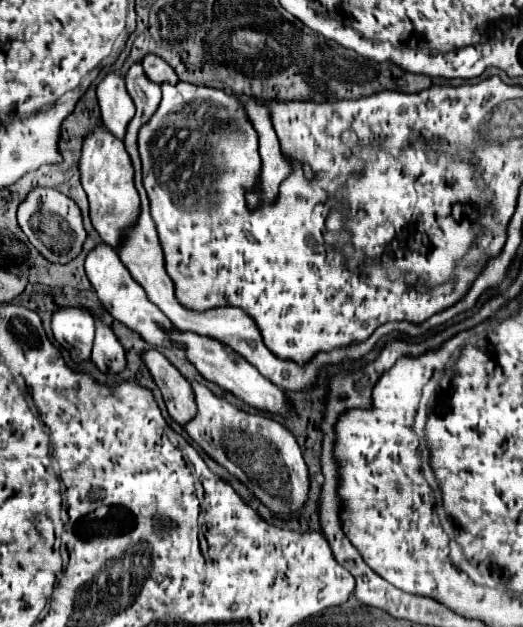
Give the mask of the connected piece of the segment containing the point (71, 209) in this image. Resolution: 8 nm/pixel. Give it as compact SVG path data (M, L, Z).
M36 187L32 189L26 199L18 205L18 225L30 239L30 243L52 263L68 263L72 261L86 239L86 231L82 225L78 205L56 189Z

